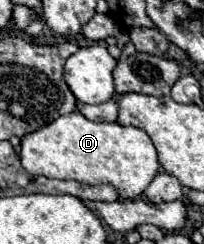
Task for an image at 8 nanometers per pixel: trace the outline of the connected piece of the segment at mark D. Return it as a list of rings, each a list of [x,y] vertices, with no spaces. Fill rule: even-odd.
[[[81,111],[55,119],[21,139],[21,165],[33,175],[53,179],[75,179],[87,185],[111,183],[123,199],[139,197],[159,171],[157,151],[149,135],[137,127],[119,123],[95,123]]]

